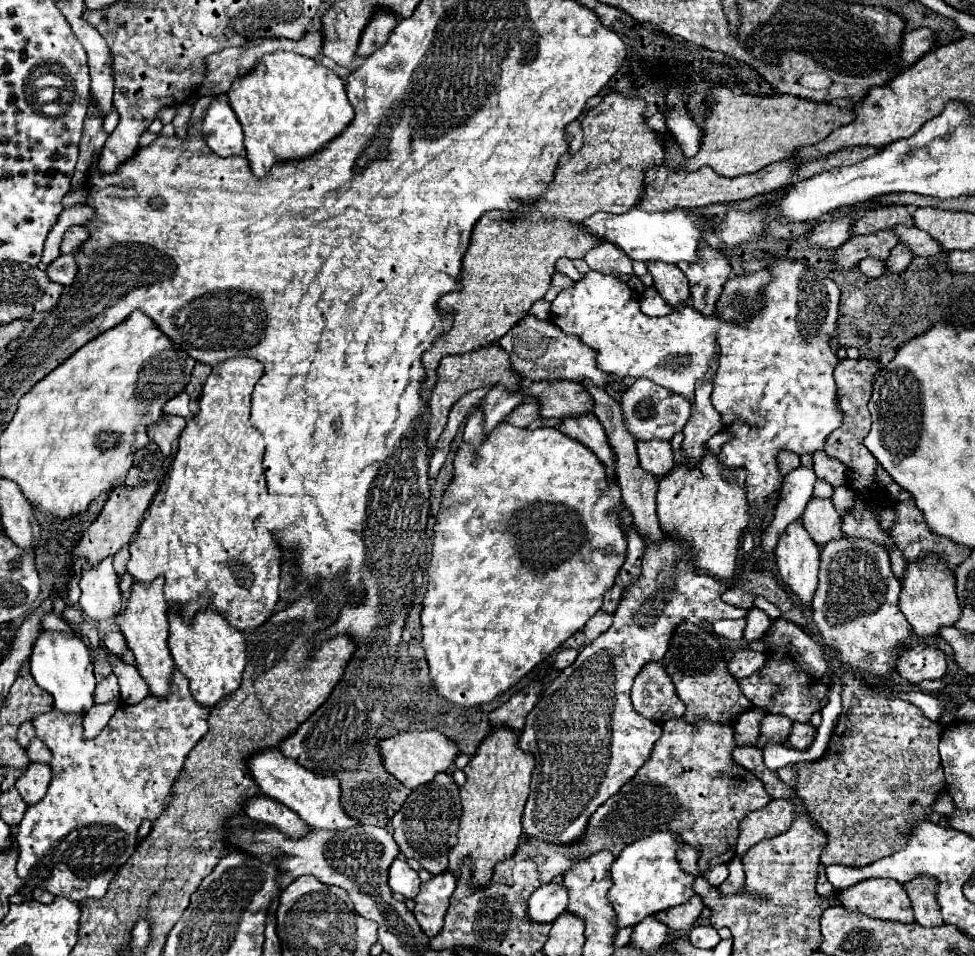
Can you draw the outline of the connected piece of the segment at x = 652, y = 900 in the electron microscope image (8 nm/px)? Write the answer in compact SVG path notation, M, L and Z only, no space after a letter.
M659 831L649 837L637 839L635 843L631 843L631 847L625 847L613 861L613 887L609 889L609 901L617 913L619 927L637 925L647 915L677 907L695 895L695 875L687 875L687 871L679 867L679 847L683 847L683 839L679 835L675 835L673 831Z

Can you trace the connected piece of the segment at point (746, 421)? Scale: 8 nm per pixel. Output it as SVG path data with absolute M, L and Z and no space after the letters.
M775 259L769 265L769 271L773 279L763 287L767 305L761 315L747 323L747 327L735 327L733 323L701 315L693 307L673 311L665 317L649 317L639 309L639 297L633 289L629 289L627 281L597 271L583 275L583 279L575 281L573 287L563 289L551 303L553 323L567 335L577 335L587 347L595 349L599 353L599 369L619 379L645 377L677 395L687 397L693 403L695 383L703 381L711 369L711 361L717 361L717 369L713 373L713 407L721 415L721 431L731 433L731 439L721 447L717 459L725 467L741 467L747 471L745 487L749 507L757 511L761 519L767 517L769 499L781 499L783 475L777 465L779 451L803 455L825 449L827 437L843 425L843 413L837 403L837 385L833 379L839 357L831 349L841 291L825 271L807 267L801 261Z

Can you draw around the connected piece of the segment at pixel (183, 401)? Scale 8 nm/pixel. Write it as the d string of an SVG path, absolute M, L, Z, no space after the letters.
M183 391L179 397L171 399L167 405L165 405L165 413L163 415L179 415L179 417L185 417L185 419L191 419L193 413L189 409L189 395Z

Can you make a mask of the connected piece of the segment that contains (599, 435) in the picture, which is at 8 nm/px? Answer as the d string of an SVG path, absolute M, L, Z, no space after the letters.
M593 413L581 415L581 417L567 417L567 419L563 419L563 423L557 429L561 433L569 435L571 439L577 439L585 447L589 447L597 455L597 459L603 463L607 477L609 479L615 477L615 451L609 445L603 425L599 423L599 419Z

